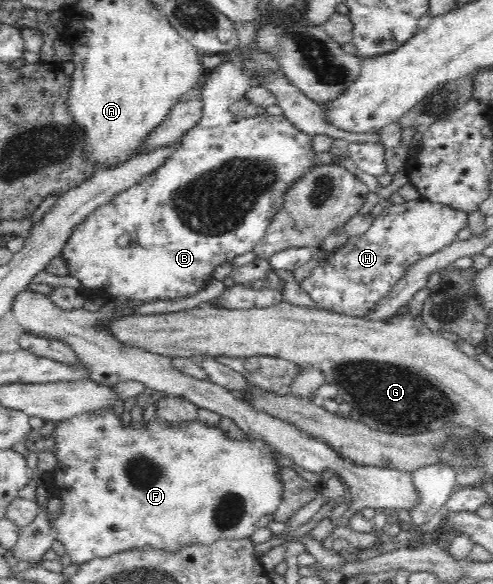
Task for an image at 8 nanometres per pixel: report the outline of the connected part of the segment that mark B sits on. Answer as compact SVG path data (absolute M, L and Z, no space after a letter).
M226 57L224 63L215 68L214 72L209 73L205 78L204 116L202 116L201 122L180 140L180 150L156 174L148 176L144 182L140 182L138 186L130 188L128 192L116 196L110 204L96 210L94 215L88 216L88 219L84 220L80 226L76 226L74 234L68 239L64 250L62 250L62 256L68 261L72 275L84 284L84 288L95 290L98 296L103 296L108 300L111 297L115 297L125 299L126 301L164 300L176 297L187 298L196 294L213 277L214 270L218 266L231 262L236 256L242 256L242 254L253 250L256 244L266 236L272 220L286 208L286 194L292 188L296 188L296 184L302 182L308 172L316 170L318 166L323 166L320 158L318 158L320 154L314 148L313 136L297 128L285 114L280 116L269 114L262 116L240 116L232 112L231 107L236 102L242 100L242 98L245 98L247 91L250 90L244 73L238 71L238 65L233 58Z

